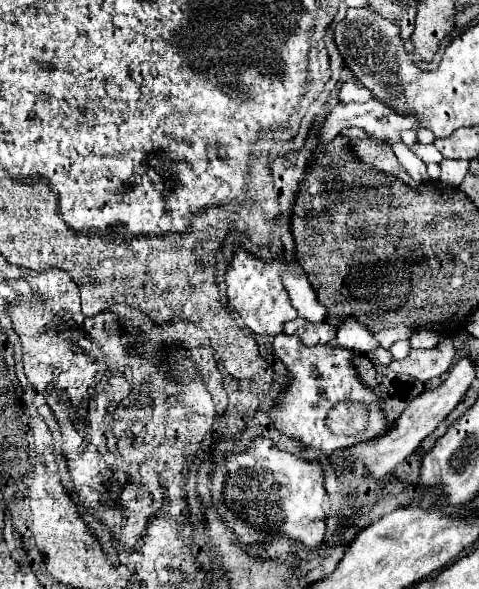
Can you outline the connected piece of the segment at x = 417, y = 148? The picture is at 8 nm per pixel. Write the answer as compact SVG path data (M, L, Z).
M421 143L415 144L413 147L410 148L413 153L418 156L424 163L438 163L440 164L444 157L442 154L436 149L433 144L424 145Z

